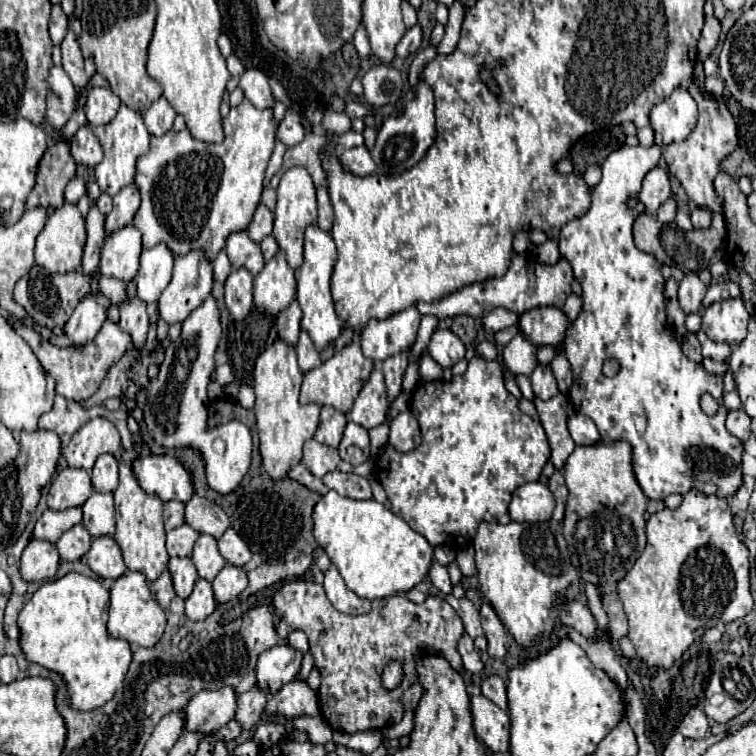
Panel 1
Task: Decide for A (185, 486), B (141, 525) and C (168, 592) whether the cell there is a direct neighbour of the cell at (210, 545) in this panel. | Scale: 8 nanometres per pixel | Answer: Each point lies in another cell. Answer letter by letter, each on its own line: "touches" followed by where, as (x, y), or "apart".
A: apart
B: apart
C: apart

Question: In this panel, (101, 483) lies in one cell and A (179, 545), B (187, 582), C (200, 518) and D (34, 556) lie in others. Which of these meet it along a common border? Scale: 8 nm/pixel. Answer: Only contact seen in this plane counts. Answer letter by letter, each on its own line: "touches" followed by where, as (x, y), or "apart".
A: apart
B: apart
C: apart
D: apart

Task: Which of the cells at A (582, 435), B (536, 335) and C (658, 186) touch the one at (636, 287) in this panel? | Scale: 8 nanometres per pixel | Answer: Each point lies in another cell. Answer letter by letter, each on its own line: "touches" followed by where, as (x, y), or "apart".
A: touches (591, 419)
B: touches (566, 333)
C: touches (645, 176)

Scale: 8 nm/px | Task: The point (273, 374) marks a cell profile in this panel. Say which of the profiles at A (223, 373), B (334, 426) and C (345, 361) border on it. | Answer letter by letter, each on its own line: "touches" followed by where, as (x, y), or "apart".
A: apart
B: touches (318, 421)
C: touches (300, 393)

